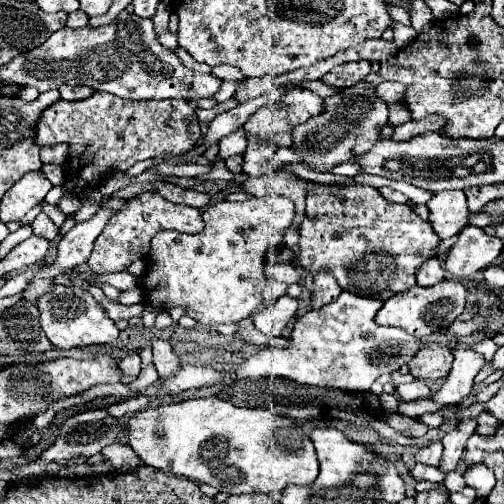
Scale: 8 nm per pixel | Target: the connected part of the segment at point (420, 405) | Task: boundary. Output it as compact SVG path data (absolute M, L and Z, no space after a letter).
M452 335L448 339L454 349L454 363L446 377L446 383L428 399L424 397L410 403L400 403L400 413L412 417L418 417L422 413L434 413L436 409L442 409L446 405L458 405L464 397L470 395L474 377L484 367L484 355L470 351L466 345L460 343L460 339L452 339Z

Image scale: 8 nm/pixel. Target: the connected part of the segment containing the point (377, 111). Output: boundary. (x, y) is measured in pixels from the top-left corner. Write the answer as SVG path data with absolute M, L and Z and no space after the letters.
M358 81L356 85L326 97L324 115L316 115L316 119L296 125L292 129L292 149L302 155L302 163L318 173L326 173L340 163L352 163L356 155L364 155L364 151L380 139L380 127L388 123L388 103L374 95L374 85Z

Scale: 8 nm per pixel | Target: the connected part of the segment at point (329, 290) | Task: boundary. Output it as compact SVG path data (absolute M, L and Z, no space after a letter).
M318 271L314 275L314 291L312 291L312 309L320 309L326 303L332 303L342 293L330 271Z

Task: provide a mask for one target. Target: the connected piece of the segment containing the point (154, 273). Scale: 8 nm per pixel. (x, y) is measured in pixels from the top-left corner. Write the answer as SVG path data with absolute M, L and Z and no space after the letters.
M248 197L242 203L222 201L210 205L204 217L204 231L196 235L160 231L150 243L146 271L140 281L142 303L158 309L184 307L186 315L204 327L242 321L262 303L266 263L272 247L284 247L284 233L296 211L288 197Z

